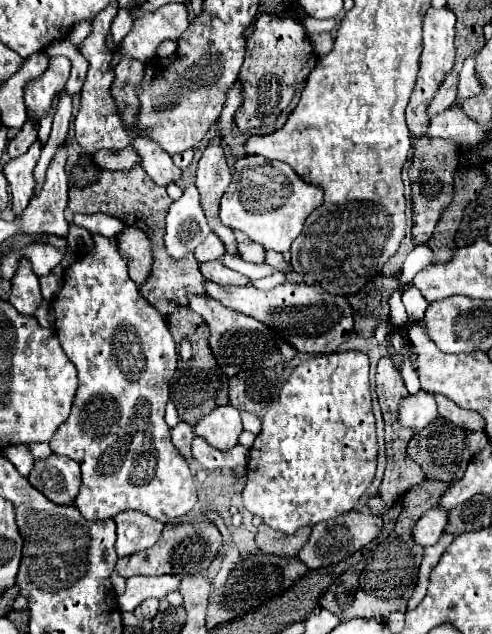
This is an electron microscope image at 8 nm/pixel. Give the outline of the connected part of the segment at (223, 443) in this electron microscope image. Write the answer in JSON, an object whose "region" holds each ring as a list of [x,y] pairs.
{"region":[[[232,404],[218,406],[194,426],[194,434],[202,436],[210,446],[218,450],[230,450],[238,442],[240,432],[242,432],[240,412]]]}

